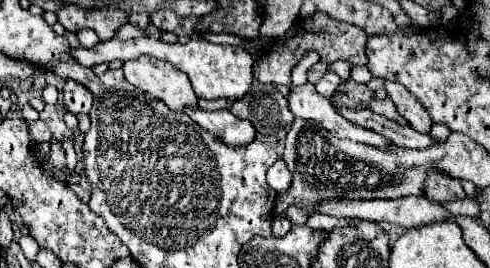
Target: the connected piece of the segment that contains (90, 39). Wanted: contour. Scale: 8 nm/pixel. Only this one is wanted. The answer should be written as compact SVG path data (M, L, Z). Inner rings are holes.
M90 28L80 30L80 32L78 32L78 40L80 40L80 44L82 44L84 48L92 48L96 42L100 42L98 34L96 34L96 32L92 32Z

